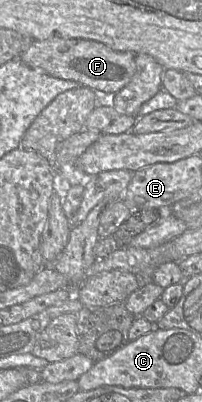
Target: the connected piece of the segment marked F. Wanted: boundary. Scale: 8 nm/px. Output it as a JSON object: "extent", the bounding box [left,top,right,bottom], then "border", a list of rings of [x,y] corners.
{"extent":[18,38,136,94],"border":[[[50,38],[33,40],[18,58],[27,66],[53,77],[73,80],[92,90],[115,94],[133,77],[136,70],[135,56],[132,52],[115,51],[93,40]]]}

